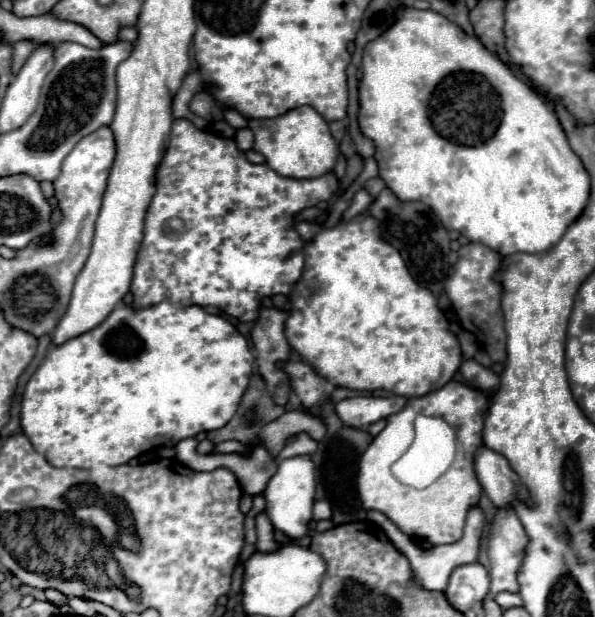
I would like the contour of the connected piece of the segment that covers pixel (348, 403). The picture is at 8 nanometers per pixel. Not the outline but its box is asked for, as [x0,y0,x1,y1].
[337,395,407,427]

